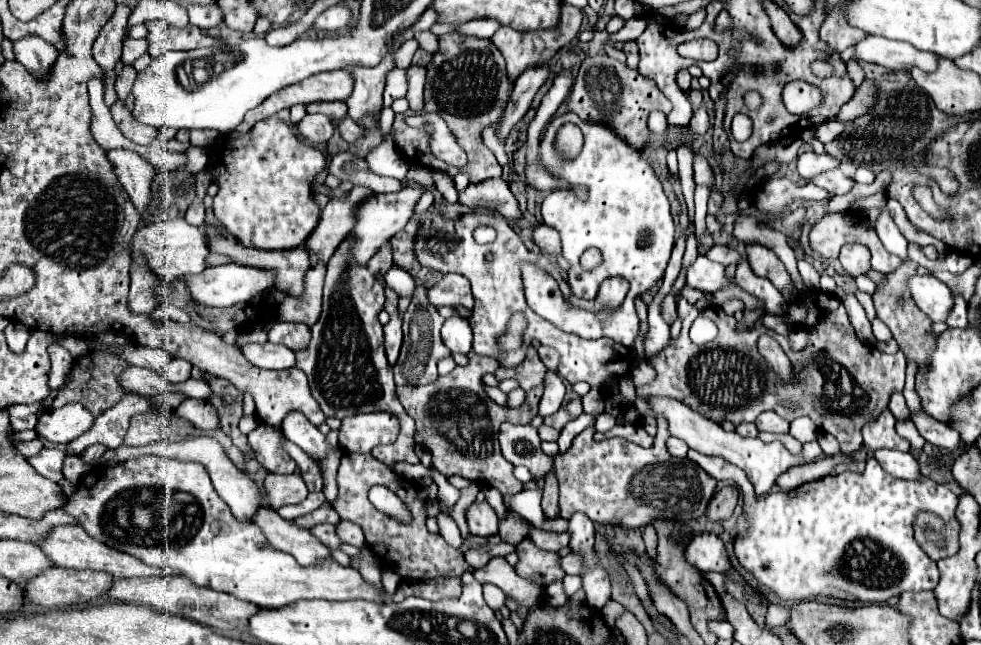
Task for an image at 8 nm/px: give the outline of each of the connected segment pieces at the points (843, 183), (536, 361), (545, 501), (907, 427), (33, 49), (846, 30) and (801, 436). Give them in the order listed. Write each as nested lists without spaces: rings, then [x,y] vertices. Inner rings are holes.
[[[834,168],[826,173],[820,174],[811,180],[814,184],[834,194],[846,194],[852,188],[852,180],[846,178],[840,168]]]
[[[528,348],[526,352],[526,360],[516,366],[516,368],[498,368],[496,372],[496,378],[498,380],[504,380],[504,378],[518,378],[520,386],[530,392],[532,388],[540,386],[542,384],[542,378],[544,378],[544,372],[546,372],[546,366],[542,364],[542,360],[538,358],[538,352],[536,348]]]
[[[556,472],[546,474],[544,480],[544,494],[542,494],[542,510],[548,518],[560,518],[560,508],[558,507],[559,484]]]
[[[898,420],[896,422],[896,432],[902,438],[906,438],[912,444],[912,448],[924,448],[924,444],[926,444],[926,440],[920,436],[920,432],[916,430],[916,426],[910,420]]]
[[[34,34],[24,36],[18,42],[14,42],[14,54],[16,54],[16,60],[24,64],[36,78],[44,76],[58,56],[54,44]]]
[[[836,6],[824,20],[822,28],[820,28],[820,40],[834,50],[836,54],[840,54],[842,50],[846,50],[848,46],[854,46],[854,42],[858,42],[858,38],[866,36],[866,32],[862,30],[854,30],[852,26],[846,26],[846,22],[842,22],[842,14],[838,14],[840,6]]]
[[[796,418],[790,424],[790,434],[804,444],[817,439],[818,428],[810,418]]]

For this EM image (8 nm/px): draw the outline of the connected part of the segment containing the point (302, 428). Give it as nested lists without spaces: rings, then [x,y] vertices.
[[[290,412],[280,428],[290,442],[300,446],[316,462],[322,462],[334,450],[334,446],[326,442],[326,436],[314,424],[310,424],[304,414]]]

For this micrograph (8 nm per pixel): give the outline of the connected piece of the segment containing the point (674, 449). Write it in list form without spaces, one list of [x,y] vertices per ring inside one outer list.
[[[668,438],[666,446],[668,446],[668,452],[674,454],[676,458],[686,458],[686,452],[688,452],[686,442],[682,442],[682,440],[678,440],[678,438]]]

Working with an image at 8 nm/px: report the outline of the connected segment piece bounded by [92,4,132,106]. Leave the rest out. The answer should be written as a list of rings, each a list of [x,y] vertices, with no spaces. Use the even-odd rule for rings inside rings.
[[[116,4],[114,14],[100,30],[100,36],[96,38],[94,48],[92,48],[94,60],[104,68],[104,102],[106,102],[106,106],[112,106],[118,100],[118,96],[114,92],[116,76],[112,70],[122,54],[122,36],[124,36],[124,28],[126,28],[130,12],[132,12],[130,6]]]

